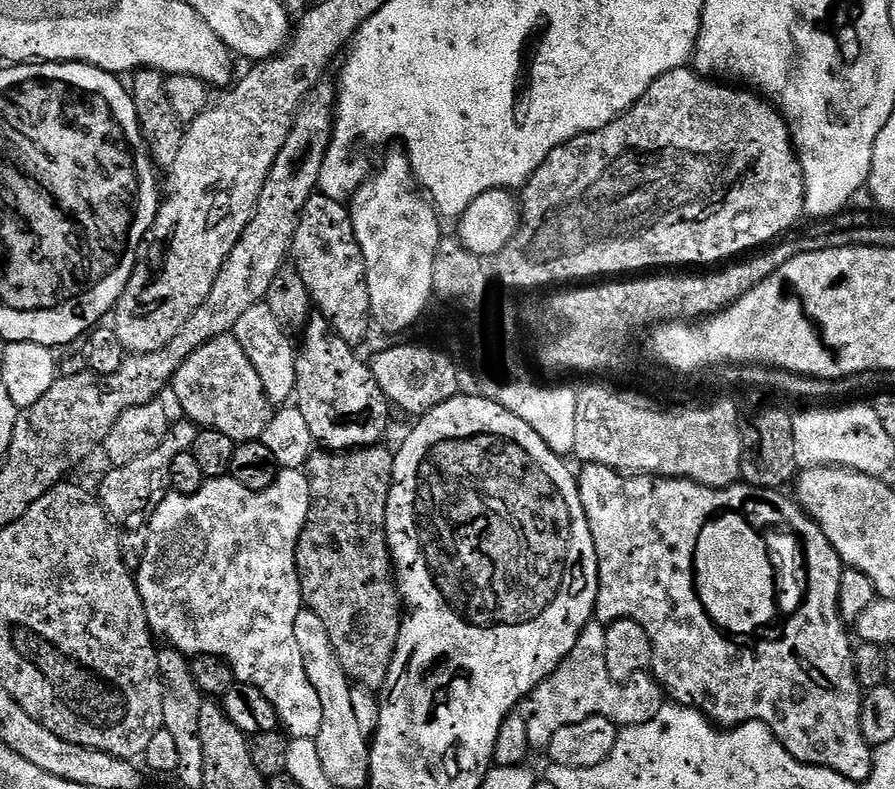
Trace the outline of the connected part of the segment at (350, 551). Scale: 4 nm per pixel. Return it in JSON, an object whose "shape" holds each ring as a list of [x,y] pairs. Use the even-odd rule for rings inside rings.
{"shape":[[[385,446],[370,448],[353,448],[351,452],[329,452],[327,450],[313,451],[306,465],[306,475],[310,486],[310,514],[302,534],[298,538],[296,547],[296,573],[300,579],[300,589],[304,599],[304,608],[309,612],[318,614],[322,618],[322,626],[326,626],[326,634],[330,638],[330,646],[334,646],[334,654],[353,685],[368,688],[369,691],[379,693],[384,687],[387,670],[395,652],[395,643],[398,642],[400,623],[402,621],[402,605],[400,592],[397,588],[396,574],[393,571],[391,552],[388,549],[386,534],[386,508],[387,496],[391,492],[393,449]]]}

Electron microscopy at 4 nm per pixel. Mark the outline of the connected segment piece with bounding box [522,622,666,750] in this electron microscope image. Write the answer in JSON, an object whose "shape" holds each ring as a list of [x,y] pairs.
{"shape":[[[589,622],[580,631],[578,642],[574,642],[574,650],[566,654],[563,662],[524,701],[522,715],[526,722],[526,734],[530,738],[529,749],[548,749],[550,738],[554,738],[558,730],[586,722],[586,718],[601,716],[620,728],[629,728],[650,722],[650,718],[657,716],[666,706],[664,689],[651,675],[635,676],[627,682],[608,676],[604,657],[604,631],[605,625]]]}

